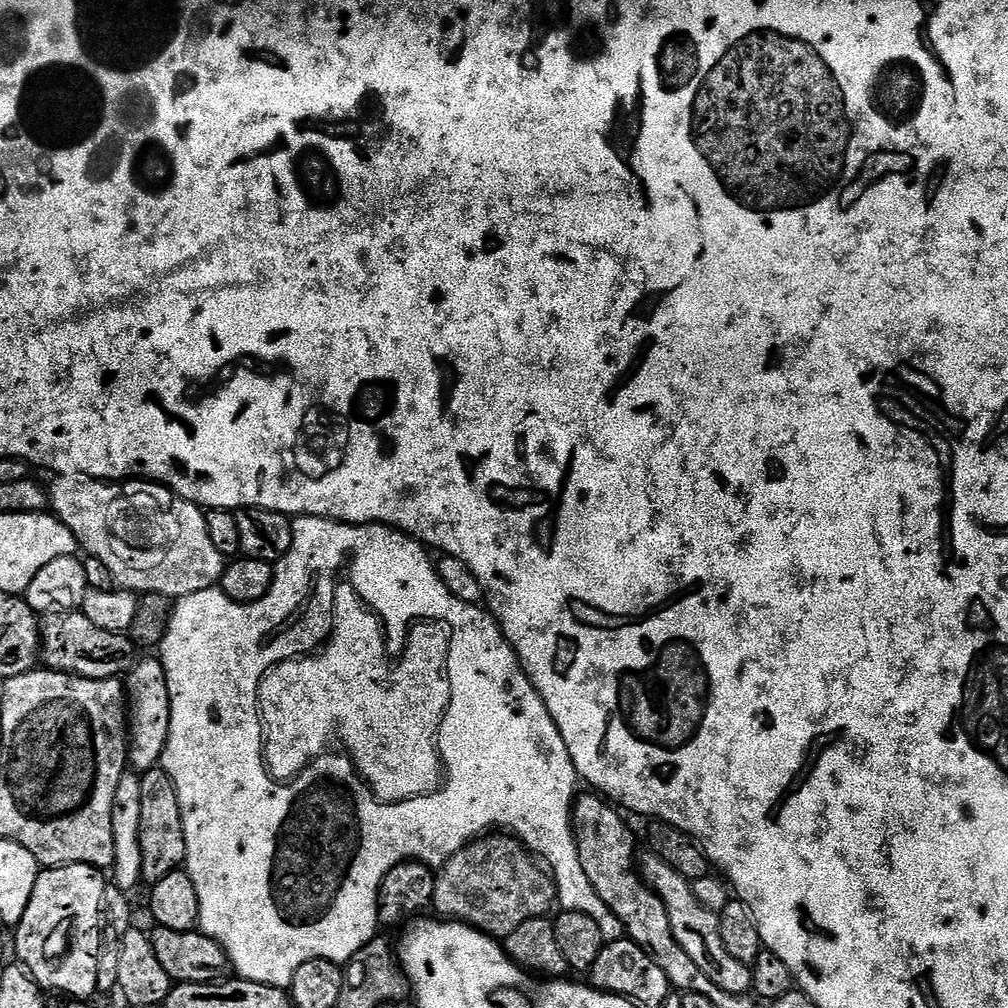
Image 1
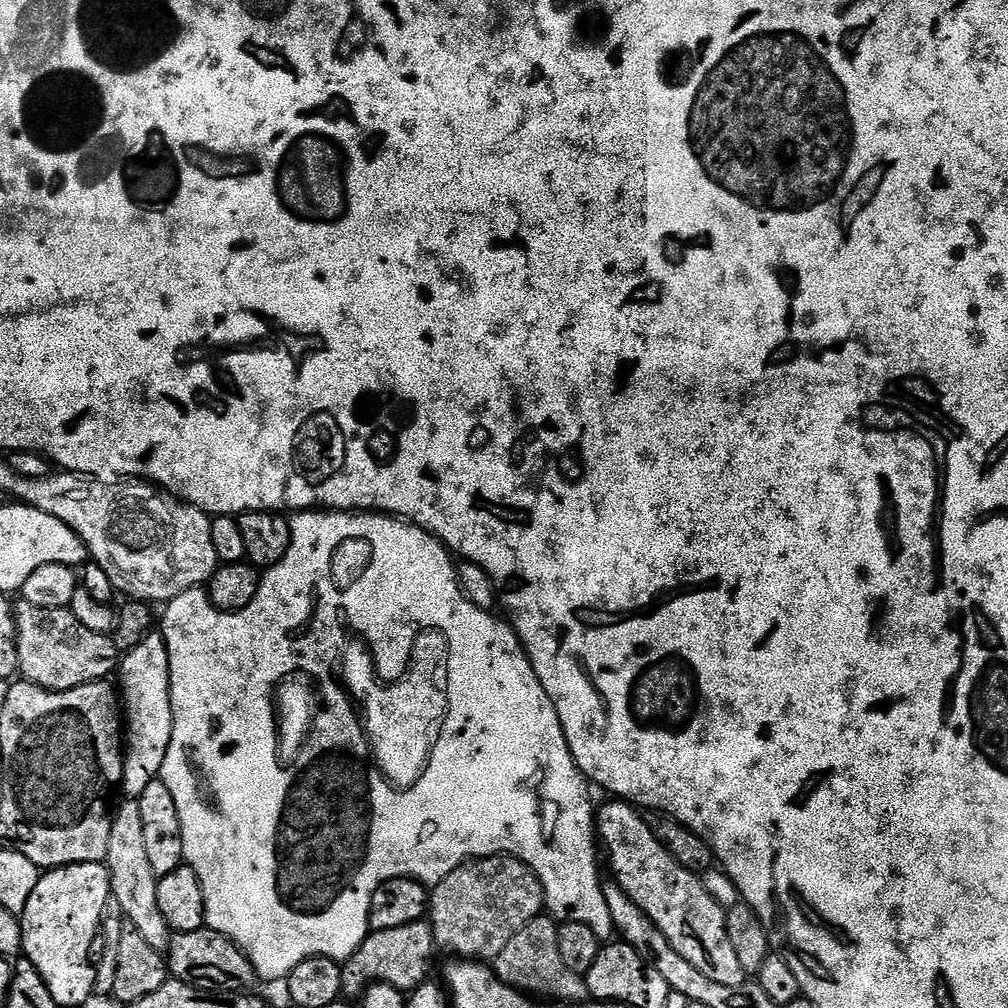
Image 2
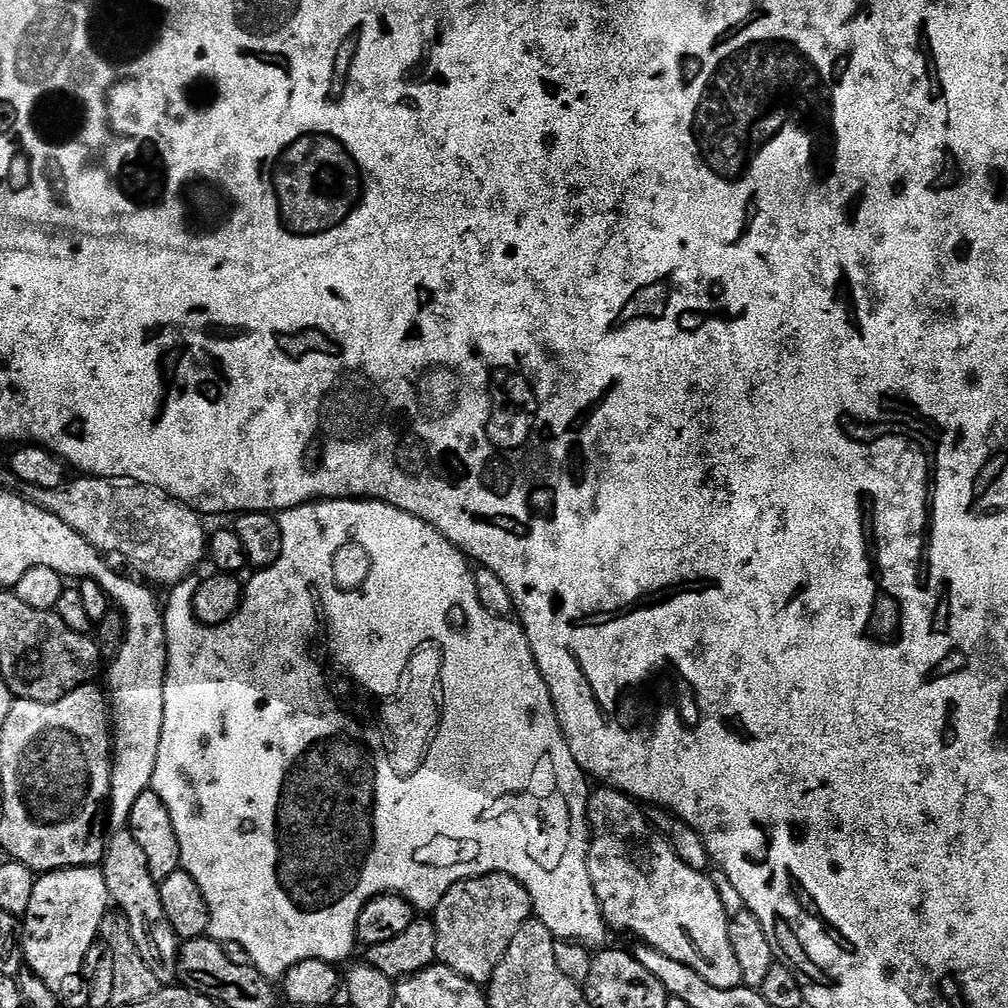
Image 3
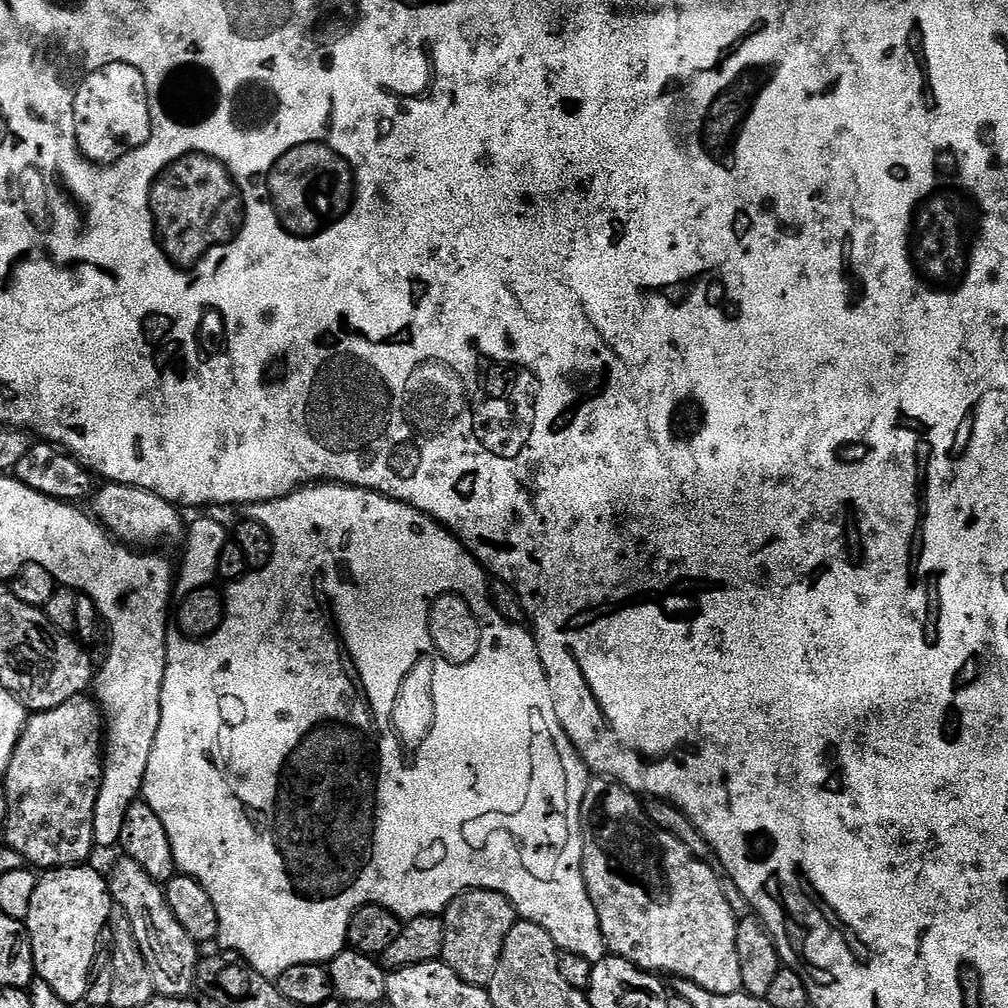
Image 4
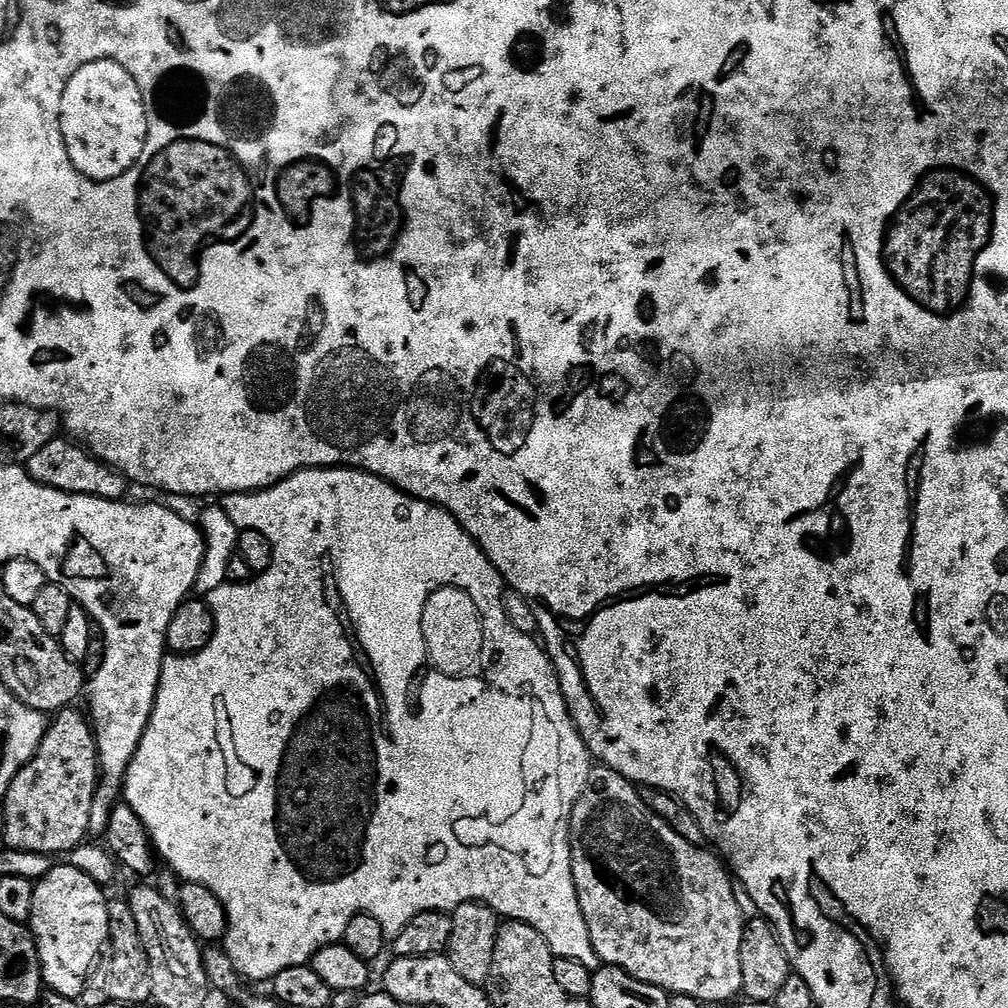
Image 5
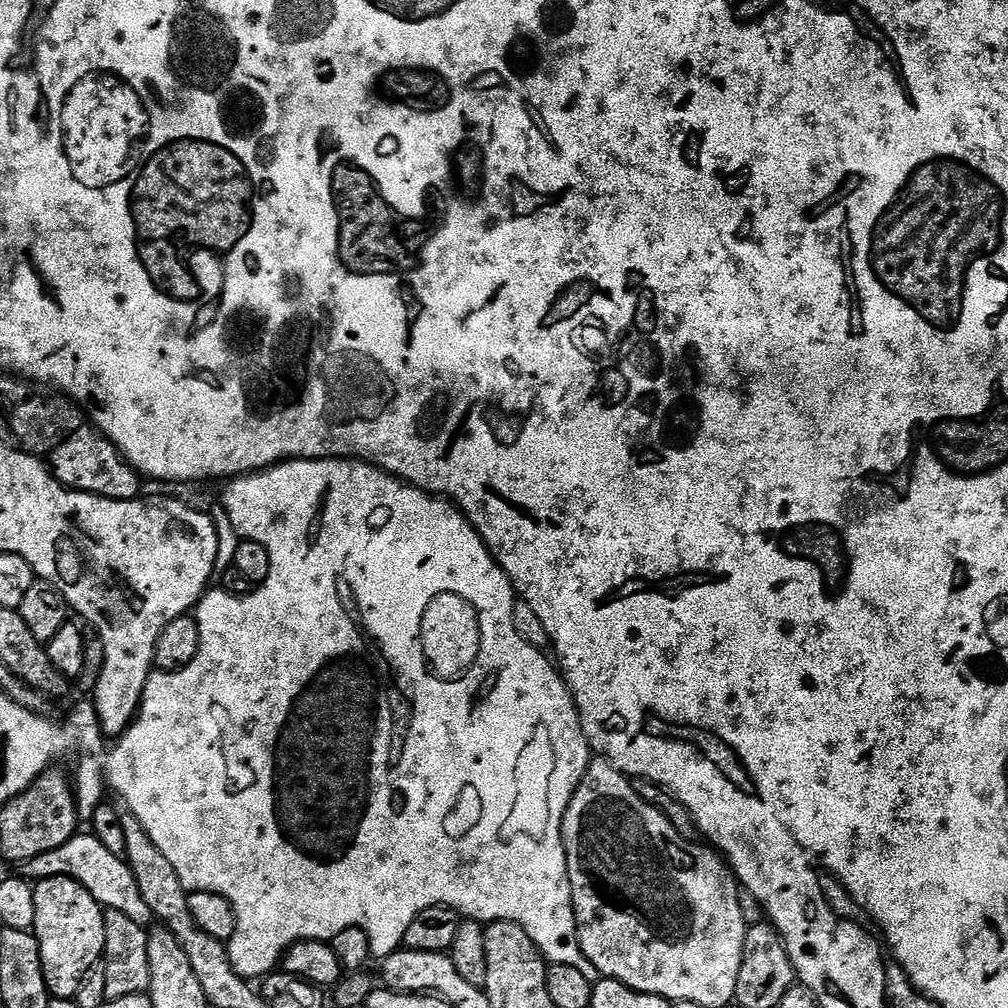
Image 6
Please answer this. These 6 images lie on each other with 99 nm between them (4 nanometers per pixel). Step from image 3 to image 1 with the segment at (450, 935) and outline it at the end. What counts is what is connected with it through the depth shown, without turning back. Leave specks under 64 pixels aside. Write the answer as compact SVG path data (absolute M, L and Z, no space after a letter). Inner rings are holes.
M485 834L458 850L458 854L451 856L444 867L436 872L436 885L432 895L432 908L440 911L441 917L471 924L479 932L497 938L509 936L514 930L518 930L518 926L522 926L522 922L547 917L552 904L554 908L556 903L556 885L551 875L541 867L537 857L508 834Z

